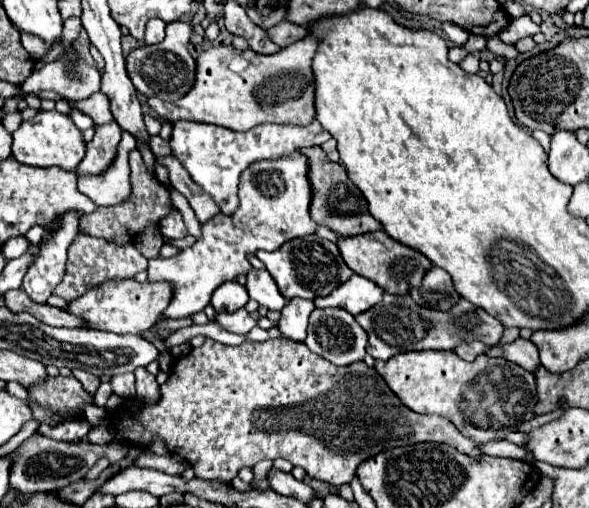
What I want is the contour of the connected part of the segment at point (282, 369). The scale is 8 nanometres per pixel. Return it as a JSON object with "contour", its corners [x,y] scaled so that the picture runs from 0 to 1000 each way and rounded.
{"contour":[[[348,665],[341,685],[324,685],[317,701],[307,701],[297,713],[284,752],[273,760],[270,791],[239,803],[239,831],[226,831],[219,811],[212,811],[209,839],[219,870],[246,882],[253,854],[267,854],[267,862],[280,866],[290,894],[307,898],[328,917],[338,941],[375,941],[379,949],[392,949],[413,917],[433,917],[450,902],[484,902],[497,917],[511,917],[525,937],[579,957],[596,949],[616,902],[630,902],[657,882],[711,870],[762,874],[803,906],[820,898],[813,874],[796,858],[786,858],[759,823],[715,819],[684,799],[654,748],[620,713],[579,728],[576,720],[552,713],[552,705],[525,693],[514,673],[484,665],[450,673],[416,669],[406,681],[382,681],[362,665]]]}

